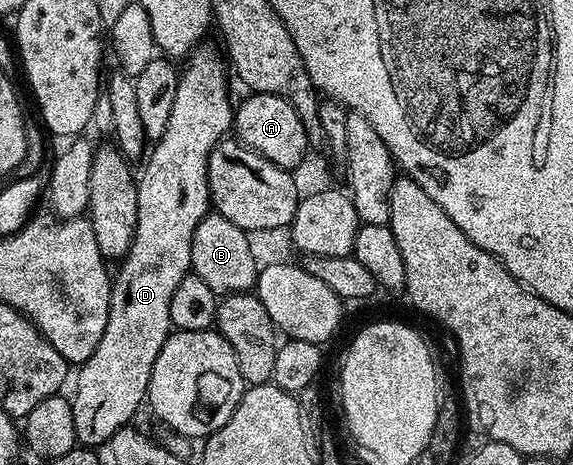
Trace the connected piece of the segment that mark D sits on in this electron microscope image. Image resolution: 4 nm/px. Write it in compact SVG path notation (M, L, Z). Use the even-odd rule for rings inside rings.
M200 45L186 56L184 63L187 64L179 71L177 94L173 100L173 110L169 112L169 121L165 124L165 133L154 140L142 164L143 172L138 172L137 229L131 248L118 264L119 272L114 272L113 275L109 321L105 325L105 333L101 333L101 341L97 341L97 349L78 368L75 395L70 396L70 401L75 438L88 448L98 448L98 443L106 444L134 420L131 418L138 413L139 406L144 406L149 377L153 373L153 361L157 361L161 345L165 345L173 330L169 317L169 301L173 301L173 289L177 289L177 285L181 285L181 281L191 271L193 233L197 233L197 225L201 225L201 221L212 210L207 166L215 147L226 140L232 130L235 107L231 103L231 91L227 88L228 64L218 46L207 46Z

